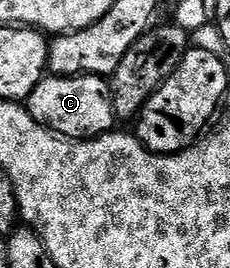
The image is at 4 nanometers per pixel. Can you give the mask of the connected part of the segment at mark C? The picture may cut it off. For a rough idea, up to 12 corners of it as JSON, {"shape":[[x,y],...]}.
{"shape":[[43,77],[24,102],[60,138],[115,129],[110,84]]}

